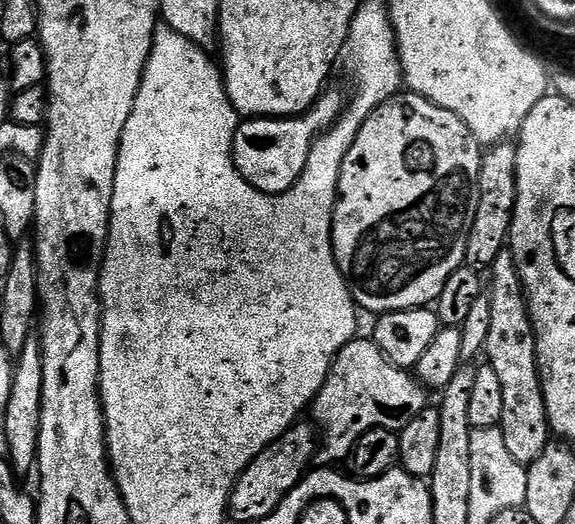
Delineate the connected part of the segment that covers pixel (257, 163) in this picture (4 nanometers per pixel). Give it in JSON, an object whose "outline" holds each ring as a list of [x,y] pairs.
{"outline":[[[326,88],[316,103],[295,117],[255,117],[242,120],[241,126],[231,133],[233,162],[255,187],[264,193],[285,193],[303,175],[303,167],[307,167],[307,159],[311,155],[311,147],[322,133],[327,132],[344,113],[347,104],[346,94],[339,90]]]}

